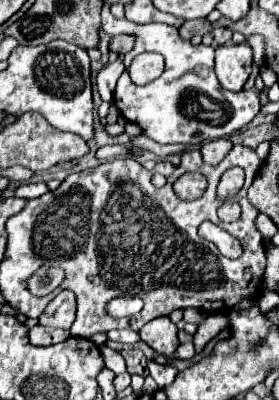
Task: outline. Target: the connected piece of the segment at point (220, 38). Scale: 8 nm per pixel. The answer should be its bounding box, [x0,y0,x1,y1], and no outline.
[213,26,231,46]

